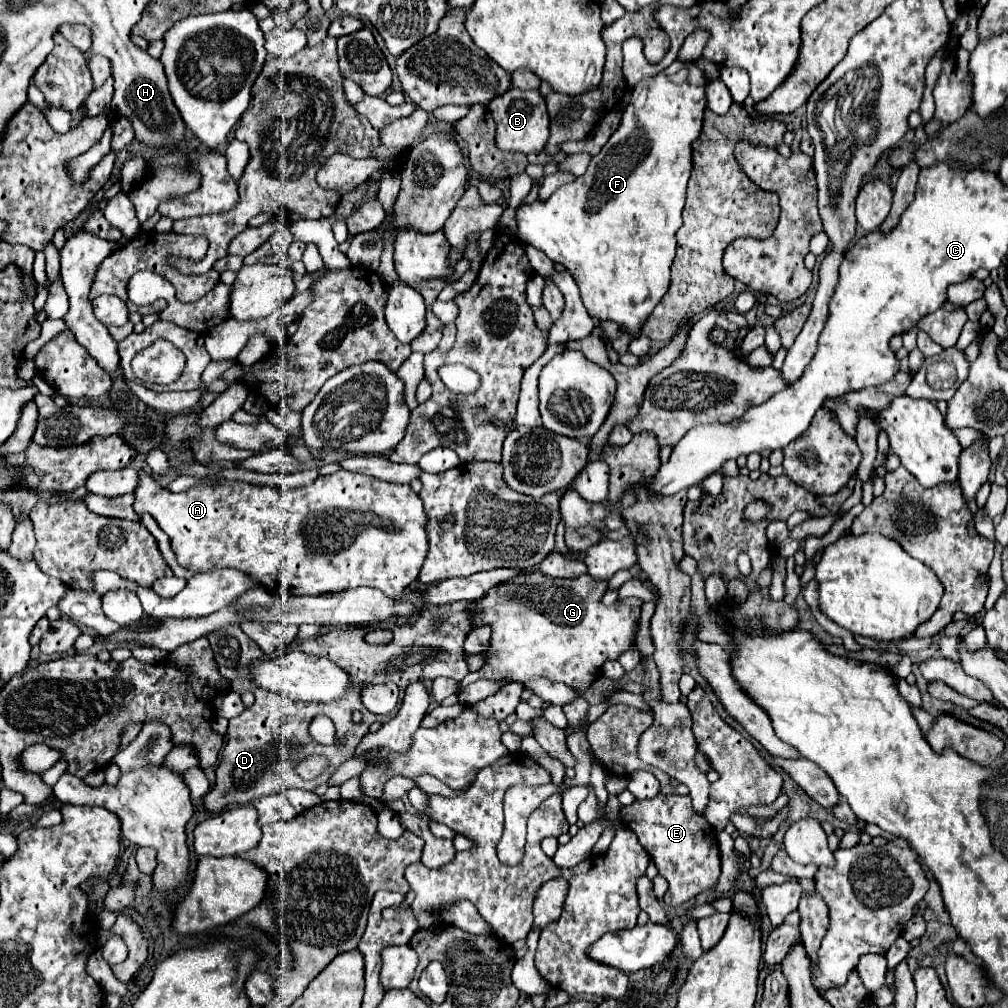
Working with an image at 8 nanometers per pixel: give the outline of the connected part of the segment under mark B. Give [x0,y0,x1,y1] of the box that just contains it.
[488,89,548,155]

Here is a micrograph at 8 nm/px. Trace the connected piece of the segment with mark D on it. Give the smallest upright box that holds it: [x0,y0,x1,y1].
[204,687,382,813]

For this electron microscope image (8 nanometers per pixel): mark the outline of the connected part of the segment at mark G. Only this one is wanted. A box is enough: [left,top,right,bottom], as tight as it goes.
[474,573,642,691]

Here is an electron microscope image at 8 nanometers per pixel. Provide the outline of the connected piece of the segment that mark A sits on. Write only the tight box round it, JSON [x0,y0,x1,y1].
[134,469,428,597]

